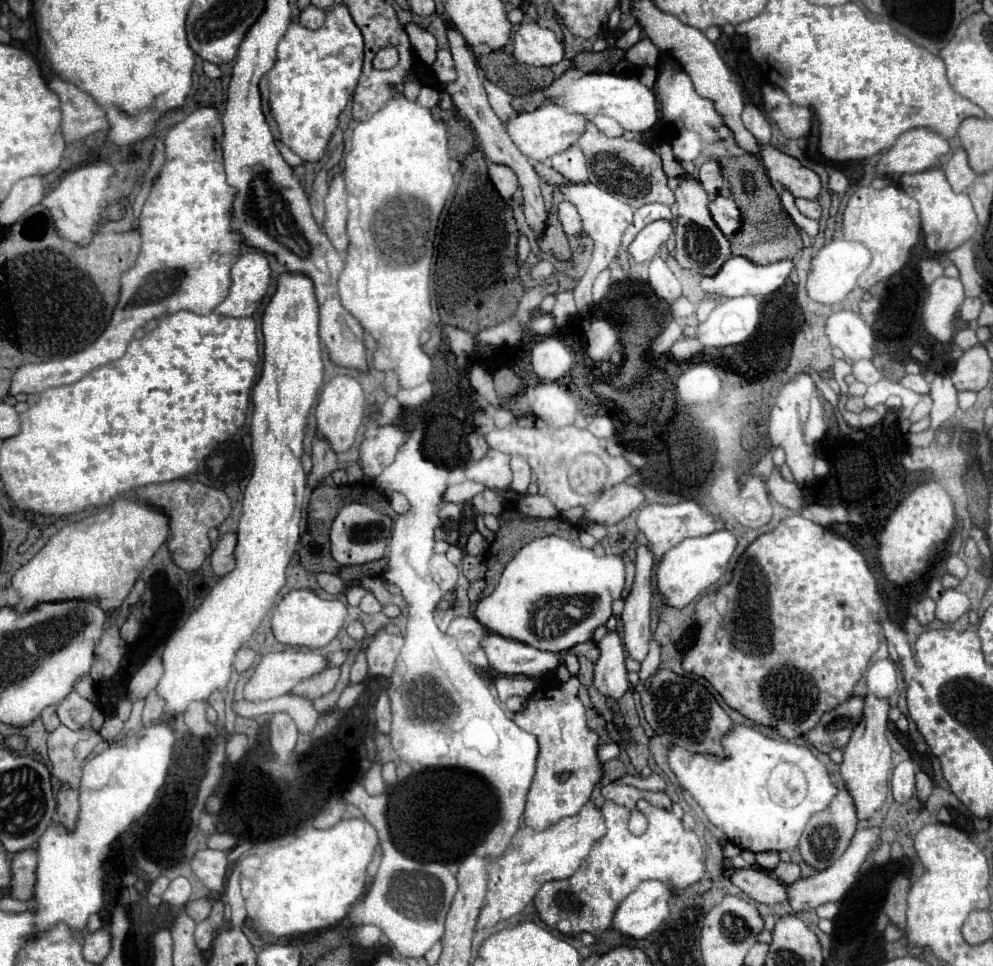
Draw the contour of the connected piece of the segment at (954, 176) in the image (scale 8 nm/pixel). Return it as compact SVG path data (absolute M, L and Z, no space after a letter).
M957 148L949 156L949 160L945 164L945 176L955 192L965 192L973 184L977 174L971 170L971 166L967 162L967 152L963 148Z

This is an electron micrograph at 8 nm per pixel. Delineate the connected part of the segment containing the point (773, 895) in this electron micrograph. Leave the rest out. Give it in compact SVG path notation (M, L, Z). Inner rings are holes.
M753 868L737 870L731 876L731 882L739 890L743 890L753 902L759 902L759 904L777 904L787 900L787 890L781 884L777 884L775 880L771 880L769 876Z

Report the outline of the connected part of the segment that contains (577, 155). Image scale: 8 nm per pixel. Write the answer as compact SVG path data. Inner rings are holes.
M577 144L569 146L565 152L553 156L549 160L551 168L555 168L557 172L561 172L567 180L587 180L589 172L587 172L587 162L585 162L585 156L581 152L581 148Z

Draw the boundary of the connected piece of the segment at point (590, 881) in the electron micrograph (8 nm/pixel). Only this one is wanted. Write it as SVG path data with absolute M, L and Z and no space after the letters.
M607 800L599 810L605 818L605 836L595 842L585 862L571 878L543 884L535 898L539 918L551 928L559 928L563 922L567 922L565 934L591 932L599 936L605 932L611 926L617 904L621 904L621 900L625 900L625 896L629 896L629 892L633 892L645 880L665 882L673 892L679 892L705 876L703 846L697 834L687 834L681 826L681 820L671 810L657 808L647 800L639 800L637 810L649 822L641 836L631 834L627 828L631 814L629 808Z

